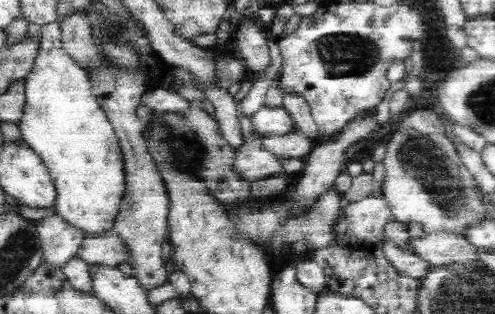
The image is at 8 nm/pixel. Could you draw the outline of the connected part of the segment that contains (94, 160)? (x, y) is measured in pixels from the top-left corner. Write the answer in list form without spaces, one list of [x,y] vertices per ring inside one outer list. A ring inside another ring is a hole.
[[[51,21],[41,23],[41,48],[37,54],[29,72],[24,76],[25,88],[24,88],[24,103],[21,109],[21,114],[17,122],[18,128],[20,128],[21,137],[20,141],[25,143],[33,152],[36,152],[47,165],[49,174],[53,183],[55,183],[57,190],[57,202],[55,209],[57,214],[63,216],[67,221],[73,225],[79,225],[85,229],[85,233],[98,233],[101,229],[111,228],[115,213],[118,209],[119,199],[121,198],[123,188],[123,159],[121,151],[118,145],[117,137],[115,136],[113,127],[108,121],[104,110],[100,107],[98,100],[95,98],[93,91],[91,90],[90,79],[86,75],[83,66],[77,63],[65,50],[64,50],[64,38],[61,32],[61,23],[57,21]]]

